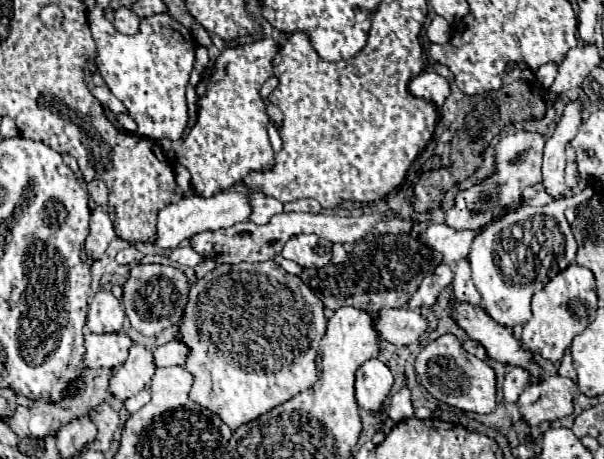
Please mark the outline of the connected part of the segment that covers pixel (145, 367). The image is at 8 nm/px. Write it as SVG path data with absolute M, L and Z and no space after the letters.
M133 345L129 349L127 361L115 369L115 377L111 379L111 395L119 401L125 401L139 391L151 385L151 377L157 365L153 359L153 351L145 345Z

